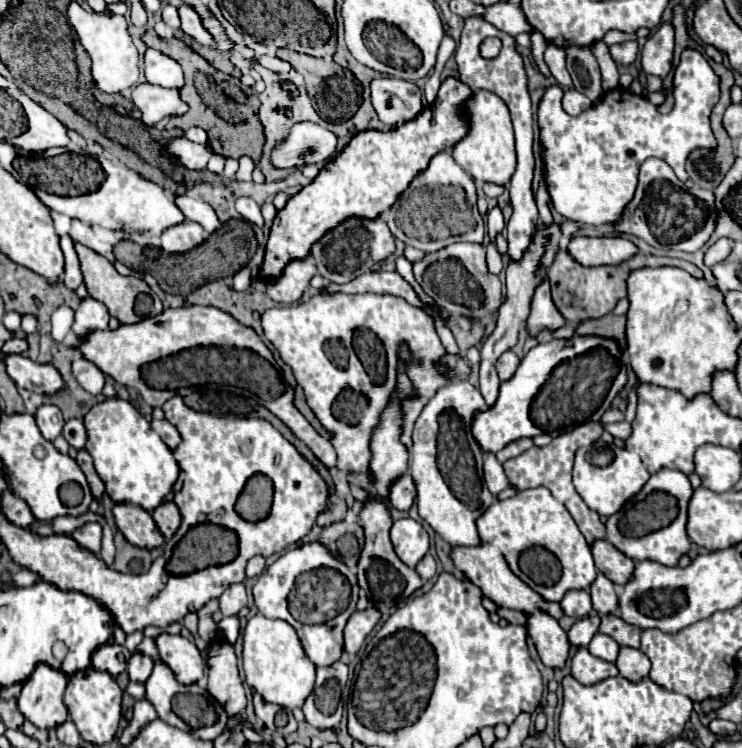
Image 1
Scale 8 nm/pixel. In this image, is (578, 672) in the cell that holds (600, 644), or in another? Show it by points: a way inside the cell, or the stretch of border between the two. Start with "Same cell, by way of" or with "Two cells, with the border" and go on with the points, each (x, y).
Two cells, with the border (588, 647), (588, 650), (590, 650), (590, 652), (594, 656), (597, 656), (598, 658), (605, 660), (606, 662), (615, 662)

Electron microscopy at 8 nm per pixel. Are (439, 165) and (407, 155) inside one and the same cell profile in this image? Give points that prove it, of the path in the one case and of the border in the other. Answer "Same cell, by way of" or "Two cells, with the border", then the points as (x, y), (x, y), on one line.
Two cells, with the border (386, 214), (402, 195), (402, 192), (410, 185), (410, 182), (428, 167), (432, 156), (435, 156), (438, 152), (448, 150)

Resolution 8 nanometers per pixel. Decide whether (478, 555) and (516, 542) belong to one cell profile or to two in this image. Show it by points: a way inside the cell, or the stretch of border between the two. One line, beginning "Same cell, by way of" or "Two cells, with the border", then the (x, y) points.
Two cells, with the border (481, 543), (490, 543), (492, 546), (495, 546), (506, 559), (511, 572), (537, 593)

